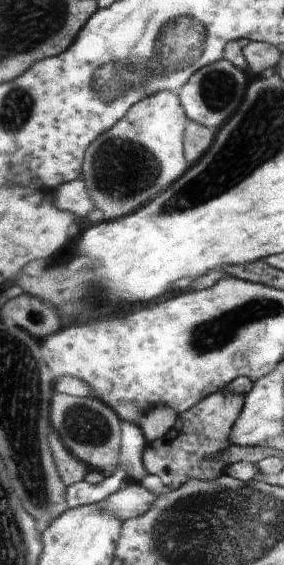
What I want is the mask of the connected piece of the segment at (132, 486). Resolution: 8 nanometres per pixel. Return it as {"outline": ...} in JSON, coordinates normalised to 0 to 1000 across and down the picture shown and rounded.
{"outline":[[[468,851],[444,864],[398,873],[370,887],[370,904],[398,908],[433,922],[507,913],[539,899],[539,890],[553,887],[553,876],[525,865],[511,865],[493,853]]]}

